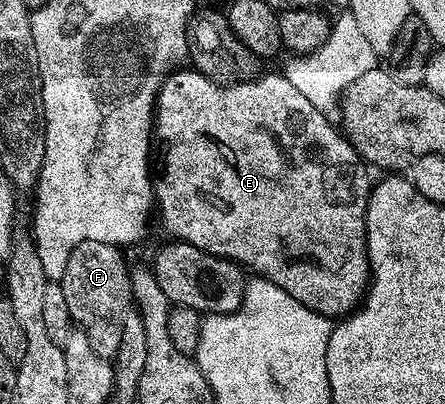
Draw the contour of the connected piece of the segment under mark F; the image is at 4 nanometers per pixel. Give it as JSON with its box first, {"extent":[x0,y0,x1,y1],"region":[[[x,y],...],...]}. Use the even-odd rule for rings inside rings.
{"extent":[61,240,133,358],"region":[[[92,240],[81,242],[73,250],[73,254],[69,254],[69,262],[65,266],[65,274],[61,281],[65,303],[69,305],[72,321],[87,335],[93,347],[108,358],[114,357],[117,342],[121,342],[123,319],[133,304],[129,266],[123,262],[123,256],[119,252],[122,251],[113,244],[93,242]]]}

